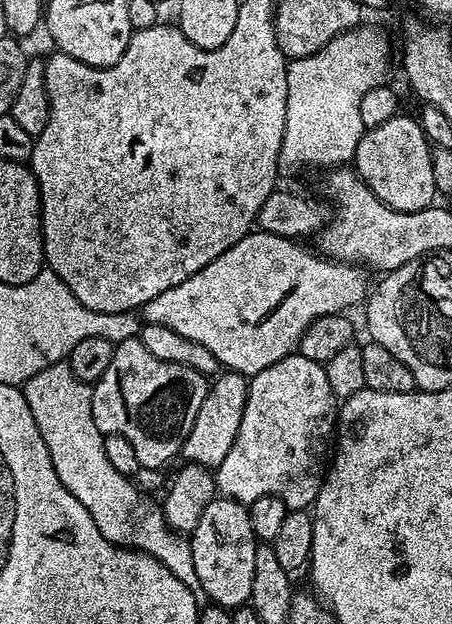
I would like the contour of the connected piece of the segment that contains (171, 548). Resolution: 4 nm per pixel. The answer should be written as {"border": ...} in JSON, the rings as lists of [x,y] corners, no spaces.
{"border":[[[66,362],[41,369],[41,373],[21,387],[25,401],[29,401],[29,413],[33,413],[33,421],[37,421],[41,441],[45,441],[49,449],[53,469],[57,477],[61,477],[61,485],[65,485],[65,489],[69,489],[69,493],[73,493],[73,497],[89,509],[89,517],[93,517],[93,525],[97,525],[105,541],[151,555],[161,561],[161,565],[165,565],[165,569],[169,569],[169,573],[173,573],[185,589],[197,597],[202,596],[201,581],[193,566],[190,538],[168,527],[162,506],[156,500],[154,503],[139,495],[138,489],[131,484],[134,482],[128,476],[117,473],[109,462],[103,444],[105,436],[93,421],[91,388],[92,384],[81,382]]]}

